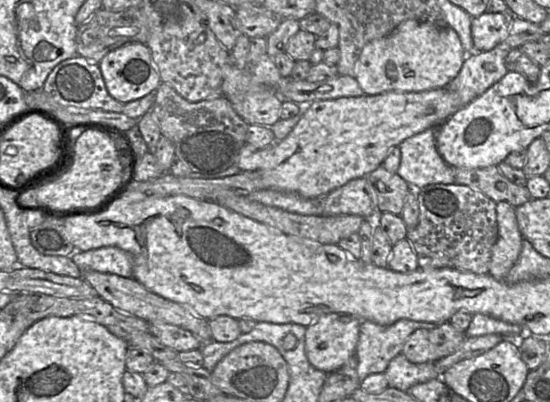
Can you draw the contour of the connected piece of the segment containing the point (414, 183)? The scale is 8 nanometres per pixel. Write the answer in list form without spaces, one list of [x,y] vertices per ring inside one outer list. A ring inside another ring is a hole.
[[[437,127],[415,134],[398,146],[401,160],[396,173],[408,183],[409,192],[411,188],[421,189],[427,185],[453,184],[455,182],[453,168],[445,163],[436,148],[435,131]]]

